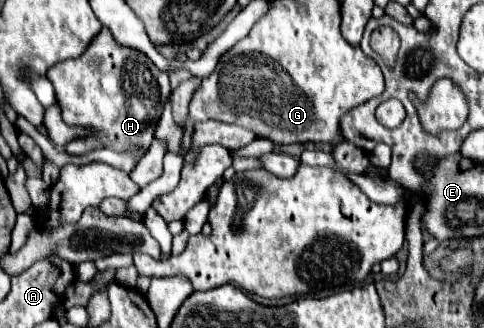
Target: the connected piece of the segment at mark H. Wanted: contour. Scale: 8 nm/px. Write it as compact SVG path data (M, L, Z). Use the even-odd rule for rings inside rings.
M102 27L80 57L56 63L48 69L46 77L56 89L64 121L68 125L90 129L88 137L66 145L70 155L86 155L94 147L108 147L120 153L150 147L170 95L168 75L160 71L144 53L118 45L108 27Z

